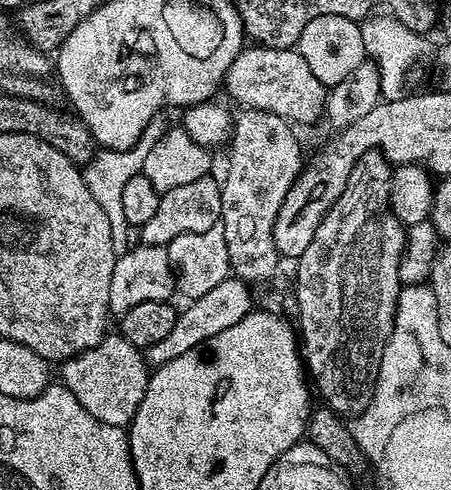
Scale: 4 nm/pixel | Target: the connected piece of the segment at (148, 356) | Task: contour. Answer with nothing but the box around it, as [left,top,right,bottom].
[145,276,254,368]

